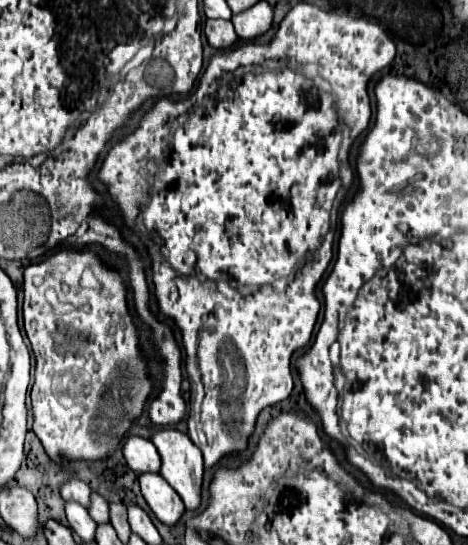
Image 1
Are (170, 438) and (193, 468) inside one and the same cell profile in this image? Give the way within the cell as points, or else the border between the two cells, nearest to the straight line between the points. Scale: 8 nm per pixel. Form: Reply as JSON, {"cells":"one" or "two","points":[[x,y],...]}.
{"cells":"one","points":[[191,455],[197,467]]}

